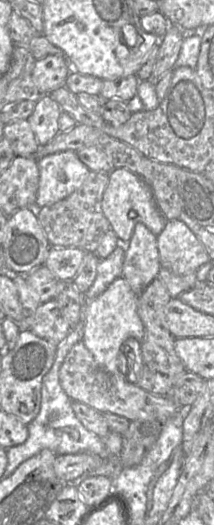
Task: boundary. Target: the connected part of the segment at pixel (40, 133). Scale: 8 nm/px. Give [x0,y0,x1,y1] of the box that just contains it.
[27,95,62,146]

